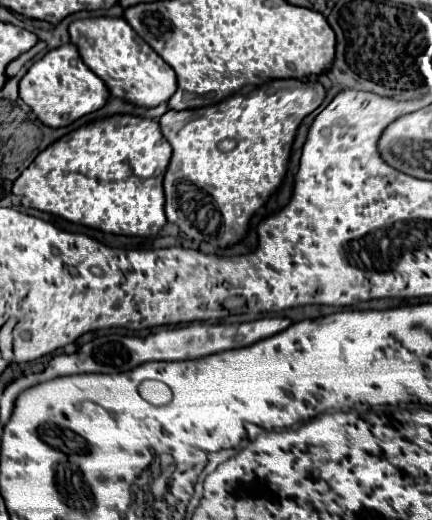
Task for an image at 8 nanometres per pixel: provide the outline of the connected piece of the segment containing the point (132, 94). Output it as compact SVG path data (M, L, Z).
M89 17L75 19L69 25L71 43L79 49L83 63L99 75L113 97L131 101L141 107L167 103L177 89L175 71L167 65L149 43L145 43L123 17Z

